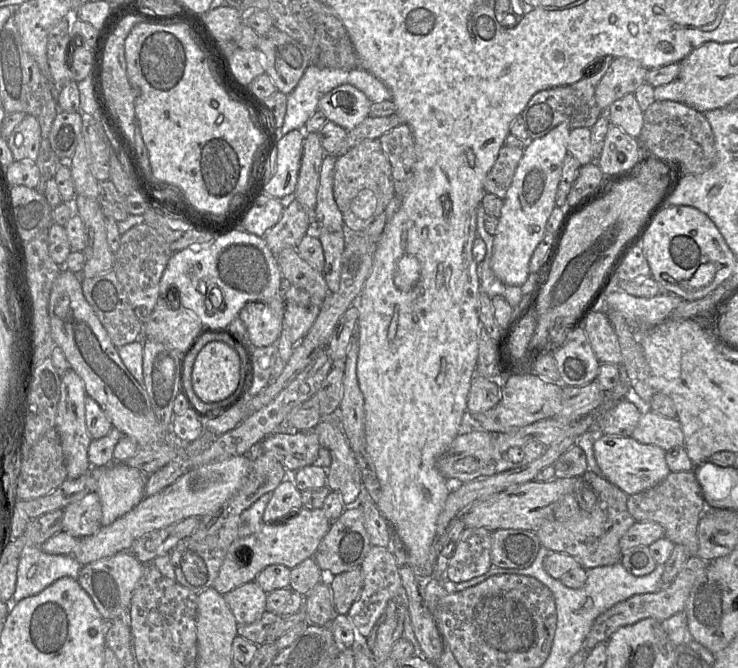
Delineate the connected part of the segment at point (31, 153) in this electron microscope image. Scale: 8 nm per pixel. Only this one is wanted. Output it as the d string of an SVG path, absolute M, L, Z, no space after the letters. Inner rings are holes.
M26 115L7 138L16 161L36 161L40 148L40 125L32 115Z

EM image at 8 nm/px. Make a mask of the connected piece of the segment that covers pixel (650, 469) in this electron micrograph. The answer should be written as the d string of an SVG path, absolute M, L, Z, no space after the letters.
M603 434L593 445L600 473L628 496L648 490L671 473L666 463L666 451L656 445L642 444L631 436Z

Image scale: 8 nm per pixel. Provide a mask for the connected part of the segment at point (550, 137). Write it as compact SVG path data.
M560 123L541 138L527 141L512 183L503 200L496 233L493 236L491 268L505 285L521 287L528 279L529 262L545 234L546 223L556 206L555 198L561 177L571 128Z

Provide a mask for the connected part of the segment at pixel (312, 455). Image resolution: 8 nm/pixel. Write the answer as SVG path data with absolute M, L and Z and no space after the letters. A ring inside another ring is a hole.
M302 430L295 434L273 433L261 440L261 451L274 456L288 472L313 464L319 453L320 444L313 430Z

